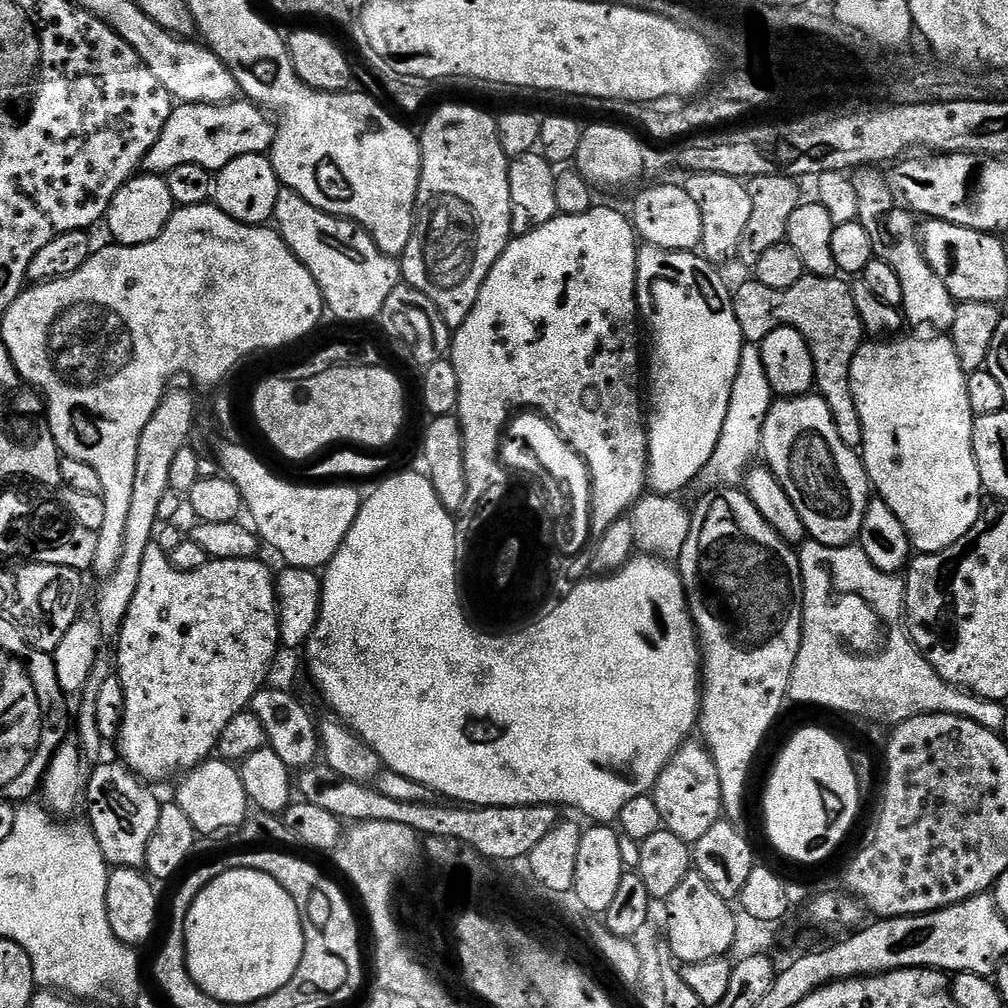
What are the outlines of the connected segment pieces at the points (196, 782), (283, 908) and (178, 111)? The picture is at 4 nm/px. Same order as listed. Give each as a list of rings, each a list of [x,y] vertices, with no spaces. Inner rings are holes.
[[[209,758],[187,773],[180,782],[174,802],[182,806],[186,818],[194,822],[194,830],[201,837],[212,836],[215,832],[228,832],[238,827],[250,813],[246,786],[242,786],[240,769],[235,763]]]
[[[229,867],[194,898],[184,923],[184,961],[188,963],[190,978],[194,978],[196,985],[210,994],[210,998],[218,998],[229,1006],[247,1006],[282,990],[300,969],[303,953],[304,927],[294,898],[290,898],[270,874],[258,870]]]
[[[237,98],[231,104],[177,103],[158,142],[150,154],[146,154],[142,168],[148,174],[166,174],[174,170],[174,166],[193,164],[215,174],[234,158],[267,153],[275,137],[276,125],[266,115],[265,109],[247,98]]]

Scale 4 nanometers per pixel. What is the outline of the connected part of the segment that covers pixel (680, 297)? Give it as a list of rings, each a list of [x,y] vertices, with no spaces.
[[[644,244],[636,254],[636,306],[639,315],[648,323],[648,328],[652,331],[652,369],[647,369],[646,376],[652,381],[647,381],[646,388],[652,391],[652,412],[650,408],[650,419],[646,424],[648,433],[648,478],[647,487],[653,493],[662,496],[675,497],[688,483],[695,481],[700,475],[700,471],[710,462],[711,455],[714,454],[715,447],[718,446],[719,436],[723,434],[723,424],[726,422],[726,410],[730,410],[730,394],[734,390],[734,378],[738,374],[738,366],[742,358],[742,350],[745,346],[744,335],[738,326],[738,318],[734,314],[732,298],[733,289],[728,289],[728,284],[724,281],[724,276],[719,267],[711,260],[696,252],[675,252],[674,250],[662,250],[653,244]]]

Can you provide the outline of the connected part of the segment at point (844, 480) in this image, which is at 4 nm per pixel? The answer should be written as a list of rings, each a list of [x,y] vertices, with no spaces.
[[[819,394],[785,396],[766,414],[761,434],[766,467],[782,482],[790,502],[802,514],[809,537],[825,549],[847,548],[859,537],[866,518],[870,485],[857,449],[846,446],[834,426],[834,414]]]

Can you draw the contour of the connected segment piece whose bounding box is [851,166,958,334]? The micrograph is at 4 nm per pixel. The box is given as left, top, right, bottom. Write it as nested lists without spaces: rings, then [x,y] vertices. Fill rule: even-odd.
[[[865,166],[855,169],[851,177],[854,190],[858,194],[858,212],[857,220],[862,226],[866,226],[867,232],[870,233],[870,243],[874,246],[875,259],[886,262],[898,273],[898,278],[902,278],[902,294],[904,302],[902,305],[902,316],[905,321],[912,324],[921,324],[924,328],[936,328],[937,333],[947,333],[954,326],[954,314],[958,301],[952,297],[950,290],[946,290],[946,282],[934,274],[930,262],[926,260],[924,246],[920,242],[921,229],[916,228],[918,223],[917,217],[898,199],[895,192],[888,185],[885,173],[880,173],[881,169],[876,166]]]

